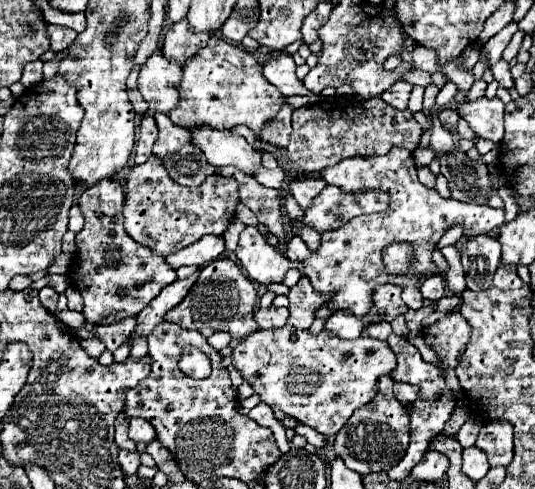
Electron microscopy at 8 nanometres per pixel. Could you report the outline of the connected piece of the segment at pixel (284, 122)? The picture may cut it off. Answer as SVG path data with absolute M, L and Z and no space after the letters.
M282 102L280 112L276 114L274 120L270 120L264 126L260 138L266 140L266 142L270 142L270 144L274 144L274 146L286 148L288 146L288 140L290 140L290 130L292 130L290 116L292 116L292 108L288 106L288 102Z

